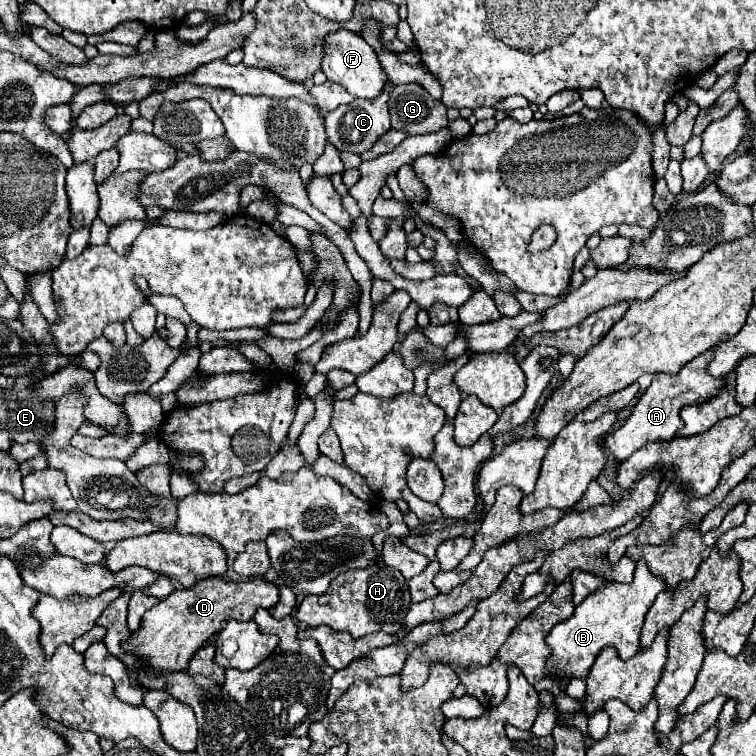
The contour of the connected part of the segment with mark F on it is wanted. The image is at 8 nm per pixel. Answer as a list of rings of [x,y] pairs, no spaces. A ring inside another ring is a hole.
[[[340,29],[338,33],[330,33],[324,41],[324,59],[322,59],[322,71],[324,75],[342,85],[350,95],[360,97],[360,99],[376,99],[382,89],[388,83],[388,75],[384,71],[384,67],[378,61],[376,51],[356,33],[348,31],[348,29]]]

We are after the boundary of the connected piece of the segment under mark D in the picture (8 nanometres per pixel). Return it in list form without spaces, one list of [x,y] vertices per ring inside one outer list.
[[[206,577],[190,589],[172,591],[164,601],[146,611],[142,627],[124,643],[124,649],[144,657],[152,671],[184,671],[192,655],[222,629],[224,621],[248,621],[262,609],[272,609],[280,599],[278,587],[264,577],[248,577],[246,581],[230,581],[226,577]]]

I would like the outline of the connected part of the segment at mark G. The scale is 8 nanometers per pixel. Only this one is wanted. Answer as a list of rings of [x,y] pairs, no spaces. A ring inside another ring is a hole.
[[[420,85],[392,87],[390,97],[388,97],[388,109],[390,109],[390,117],[392,117],[392,129],[404,131],[406,135],[430,133],[430,131],[438,131],[438,129],[448,125],[446,107],[440,101],[432,99]]]

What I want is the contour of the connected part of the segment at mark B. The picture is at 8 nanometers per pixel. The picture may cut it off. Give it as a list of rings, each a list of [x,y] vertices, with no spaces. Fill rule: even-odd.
[[[640,561],[634,573],[634,581],[630,585],[624,583],[610,583],[594,593],[590,593],[576,609],[570,619],[558,623],[546,637],[546,643],[552,647],[552,655],[548,659],[548,671],[560,677],[588,677],[588,669],[592,667],[594,659],[606,645],[614,645],[620,659],[630,659],[640,651],[640,631],[648,609],[652,607],[656,595],[666,591],[668,585],[664,579],[650,573],[646,561]]]

